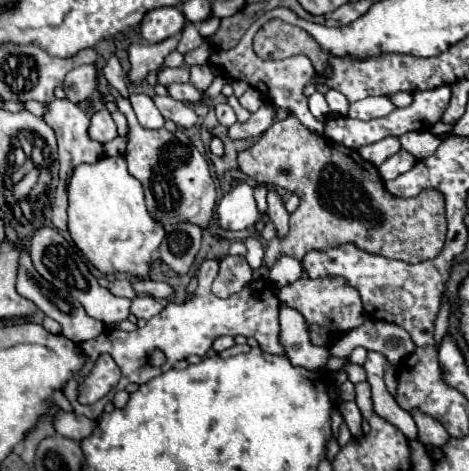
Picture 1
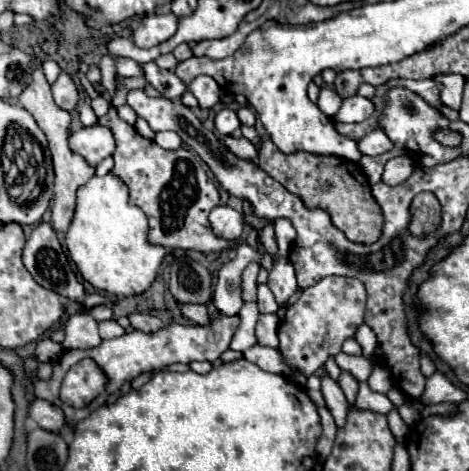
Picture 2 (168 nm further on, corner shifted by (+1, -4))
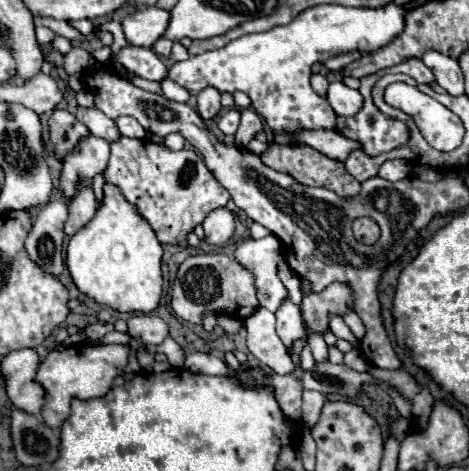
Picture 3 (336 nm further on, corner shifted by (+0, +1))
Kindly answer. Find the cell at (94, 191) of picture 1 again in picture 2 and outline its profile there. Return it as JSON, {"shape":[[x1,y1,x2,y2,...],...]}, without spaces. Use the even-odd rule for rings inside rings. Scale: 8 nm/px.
{"shape":[[110,173,92,177,78,189,78,205,66,233,66,247,80,275,94,289,116,297,142,295,154,283,166,255,164,247,148,243,146,215,128,201,128,187]]}

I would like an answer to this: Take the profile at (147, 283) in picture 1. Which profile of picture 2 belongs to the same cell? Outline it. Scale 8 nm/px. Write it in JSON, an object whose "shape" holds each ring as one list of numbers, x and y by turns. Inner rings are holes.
{"shape":[[180,305,180,311,184,317,188,317,190,321,194,321,198,325,208,325,208,321,210,321,208,309,204,305]]}

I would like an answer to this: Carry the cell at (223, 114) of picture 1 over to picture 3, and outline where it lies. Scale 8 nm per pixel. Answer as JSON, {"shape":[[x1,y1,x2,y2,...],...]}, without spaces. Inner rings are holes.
{"shape":[[237,108,225,110,225,114,219,118,219,130,223,134,235,134,239,128,239,118,241,118,241,112]]}

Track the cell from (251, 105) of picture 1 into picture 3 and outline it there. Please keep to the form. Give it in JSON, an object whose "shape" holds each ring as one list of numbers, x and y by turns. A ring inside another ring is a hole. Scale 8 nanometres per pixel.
{"shape":[[253,108,241,110,241,124,235,134,235,144,239,144,239,148,245,148,253,140,255,132,259,132,261,128,263,128,263,122]]}

